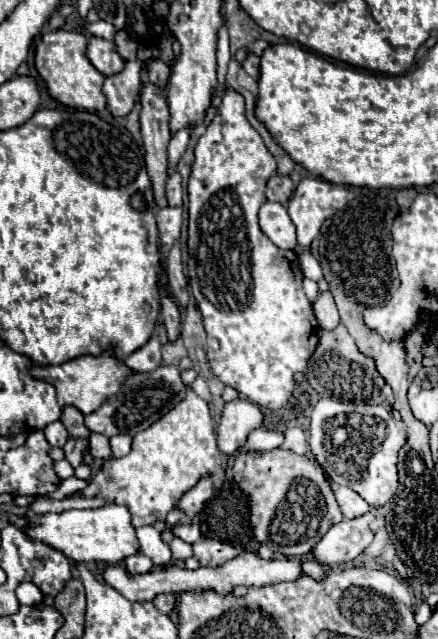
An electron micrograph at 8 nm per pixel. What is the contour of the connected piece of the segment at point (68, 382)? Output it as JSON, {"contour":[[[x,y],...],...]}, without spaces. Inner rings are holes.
{"contour":[[[108,347],[98,357],[96,355],[82,355],[72,361],[66,361],[66,371],[62,369],[62,365],[46,365],[46,367],[34,365],[32,375],[50,381],[56,387],[60,407],[76,405],[84,415],[88,415],[88,413],[94,413],[96,409],[100,409],[100,405],[110,395],[114,395],[120,389],[120,385],[126,381],[126,377],[134,375],[134,371],[122,359],[118,359],[114,355],[112,347]]]}

